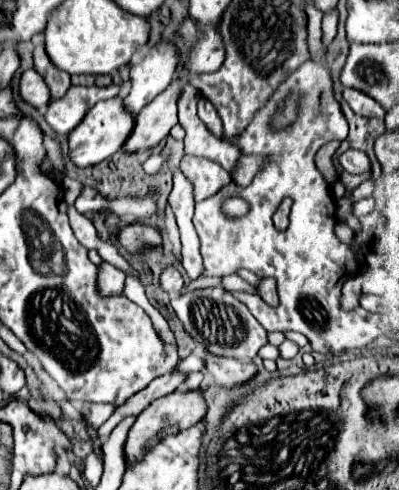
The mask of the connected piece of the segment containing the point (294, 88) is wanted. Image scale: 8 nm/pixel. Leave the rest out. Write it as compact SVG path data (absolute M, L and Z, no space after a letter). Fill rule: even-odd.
M304 62L300 64L300 68L296 68L296 72L292 72L288 78L284 78L278 88L274 90L274 94L264 102L264 106L254 114L252 122L246 126L244 134L238 134L234 140L230 140L230 144L238 146L242 154L264 154L266 156L266 164L264 168L254 176L252 184L248 188L238 188L234 183L222 189L220 194L216 194L212 200L204 200L200 204L196 204L194 208L194 228L198 232L200 238L200 252L204 258L204 276L226 276L232 274L236 268L246 268L250 272L254 272L260 278L276 278L278 282L278 296L280 296L280 304L276 307L264 307L262 300L258 300L256 294L248 294L248 292L230 292L234 298L238 298L240 302L244 302L254 318L268 330L268 332L300 332L308 338L310 346L314 352L326 354L326 352L342 352L338 348L364 348L370 342L374 342L374 314L366 312L364 308L354 308L354 310L344 310L340 306L340 296L342 296L342 284L356 276L358 272L358 254L366 252L370 248L370 242L374 238L374 232L378 228L378 224L382 224L382 216L378 212L368 214L362 218L362 232L354 236L354 246L356 252L352 248L348 248L348 244L340 242L334 234L334 224L336 224L336 204L330 192L330 186L324 182L324 178L320 176L318 168L314 166L314 154L318 152L318 148L330 142L330 140L343 141L347 138L349 132L348 122L344 118L344 114L340 112L340 104L334 100L332 96L332 80L328 70L324 68L322 62ZM286 92L299 92L300 100L300 116L294 122L292 128L284 130L284 132L272 132L268 130L268 120L272 116L272 112L276 112L278 102L286 96ZM226 196L240 196L250 204L250 212L244 218L224 218L220 214L220 198ZM291 197L294 201L290 213L290 223L288 230L280 232L274 228L272 224L272 214L278 208L278 202L282 198Z

